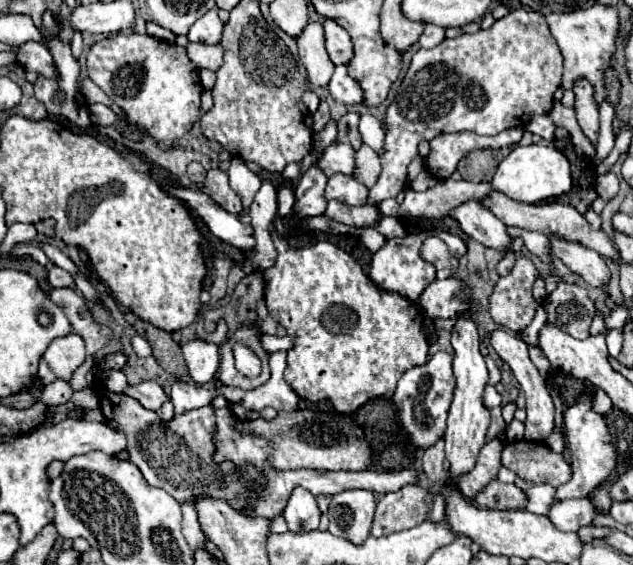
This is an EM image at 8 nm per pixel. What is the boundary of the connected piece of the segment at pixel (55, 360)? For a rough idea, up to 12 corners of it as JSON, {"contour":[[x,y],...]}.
{"contour":[[74,333],[54,339],[42,355],[38,379],[70,381],[86,349]]}

